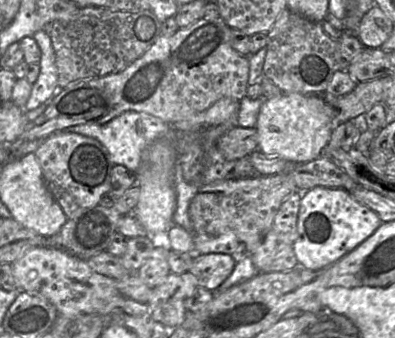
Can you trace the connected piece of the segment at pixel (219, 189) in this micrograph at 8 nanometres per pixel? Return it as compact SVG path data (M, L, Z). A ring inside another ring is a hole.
M280 173L202 184L188 209L192 235L217 236L232 231L239 242L246 245L250 255L260 245L266 233L273 229L274 218L284 199L294 192L299 192L294 181Z

